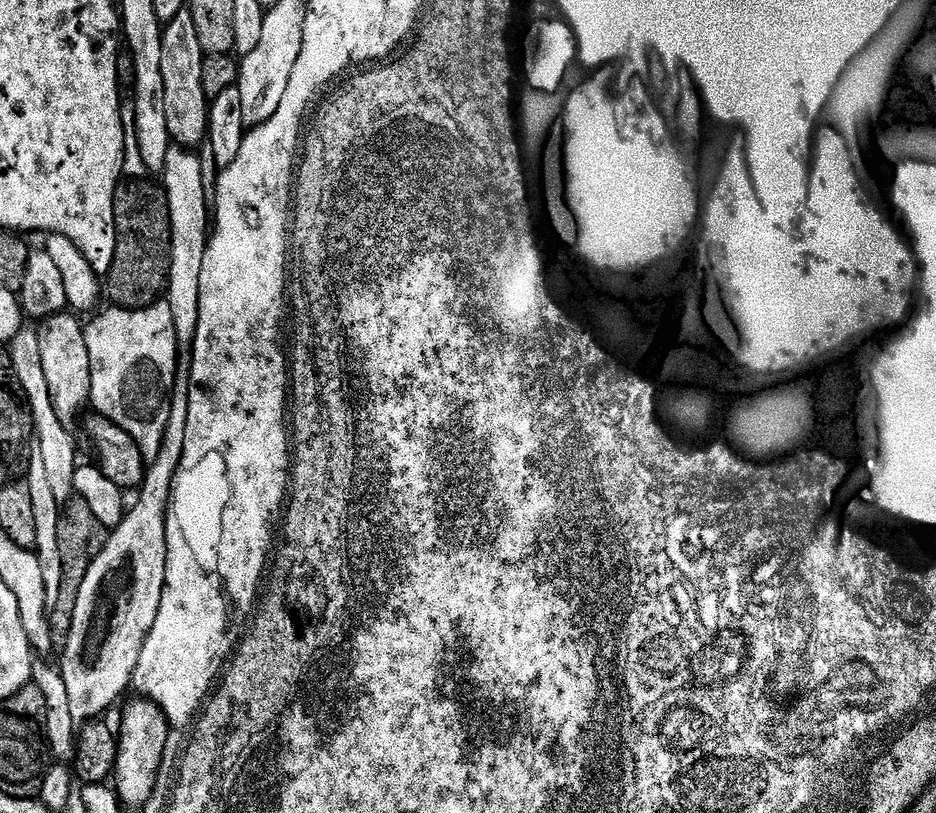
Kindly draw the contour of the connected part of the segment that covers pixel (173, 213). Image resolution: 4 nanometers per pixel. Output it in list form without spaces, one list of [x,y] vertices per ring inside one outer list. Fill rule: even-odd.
[[[174,144],[168,149],[162,173],[162,187],[167,194],[171,220],[171,274],[168,276],[166,301],[172,308],[178,345],[184,350],[194,345],[199,326],[202,264],[210,239],[210,198],[206,196],[204,170],[196,155]]]

